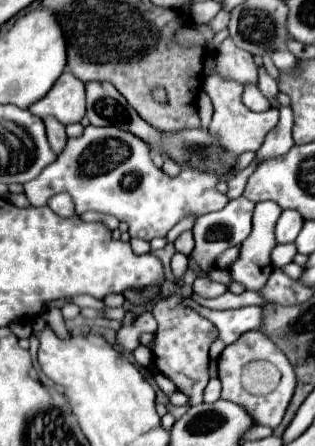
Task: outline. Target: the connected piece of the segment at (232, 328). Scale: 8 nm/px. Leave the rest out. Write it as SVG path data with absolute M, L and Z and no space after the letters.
M184 298L183 305L195 308L199 314L209 318L217 326L219 338L225 344L233 344L241 334L259 328L259 322L261 322L261 308L259 306L247 306L247 308L237 308L237 310L215 312L215 310L199 306L191 298Z

